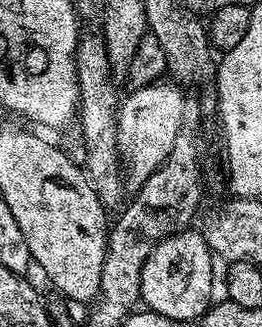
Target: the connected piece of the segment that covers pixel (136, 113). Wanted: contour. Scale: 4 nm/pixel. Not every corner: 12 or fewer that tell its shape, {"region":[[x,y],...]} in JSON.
{"region":[[164,79],[119,102],[128,190],[169,159],[184,90]]}

